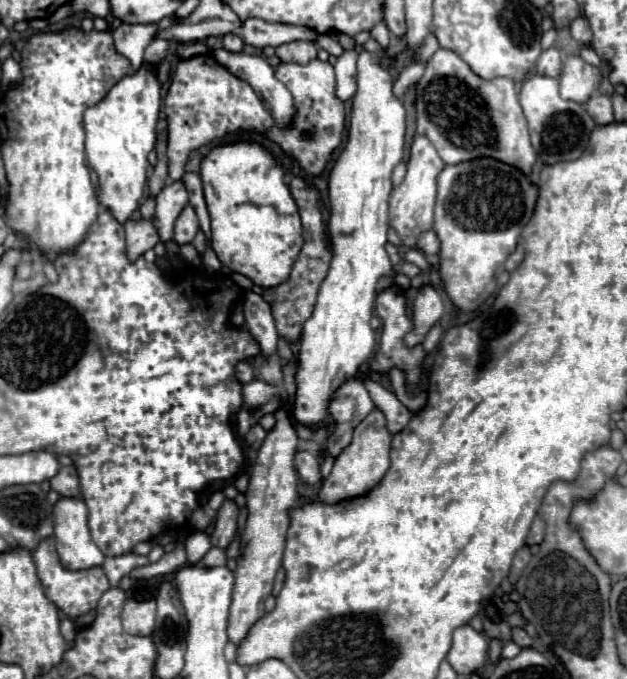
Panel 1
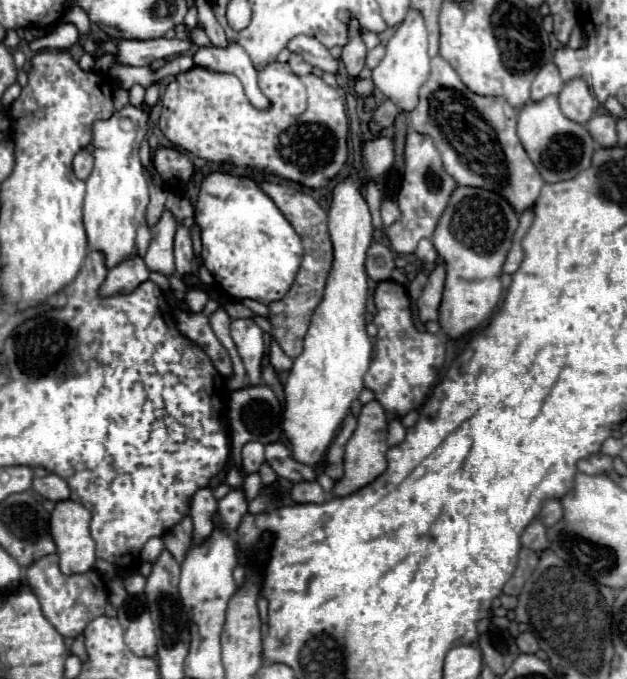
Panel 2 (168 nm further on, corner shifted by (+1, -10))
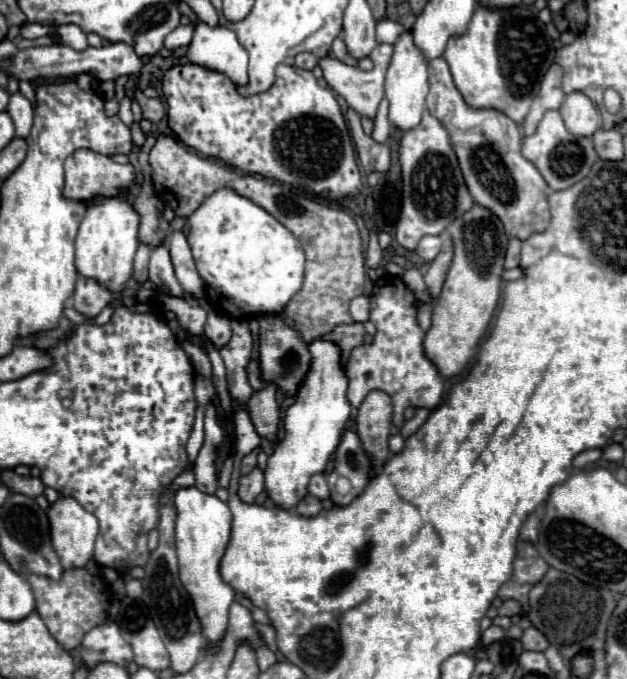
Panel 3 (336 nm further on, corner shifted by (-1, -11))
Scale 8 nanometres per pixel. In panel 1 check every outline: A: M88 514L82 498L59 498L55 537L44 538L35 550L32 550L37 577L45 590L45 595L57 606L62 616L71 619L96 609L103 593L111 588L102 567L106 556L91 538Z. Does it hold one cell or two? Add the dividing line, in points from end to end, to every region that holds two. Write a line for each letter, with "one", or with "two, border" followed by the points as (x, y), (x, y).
A: two, border (54, 537), (58, 559), (69, 570), (84, 570), (95, 566), (101, 567)

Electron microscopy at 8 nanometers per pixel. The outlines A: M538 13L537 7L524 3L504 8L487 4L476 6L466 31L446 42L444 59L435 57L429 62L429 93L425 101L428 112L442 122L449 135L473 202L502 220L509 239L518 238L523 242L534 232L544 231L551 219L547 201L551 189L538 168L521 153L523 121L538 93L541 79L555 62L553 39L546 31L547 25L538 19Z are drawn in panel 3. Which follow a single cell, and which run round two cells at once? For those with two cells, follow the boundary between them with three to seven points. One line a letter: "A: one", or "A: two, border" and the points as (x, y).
A: two, border (444, 58), (449, 66), (456, 88), (471, 106), (498, 108), (521, 125)

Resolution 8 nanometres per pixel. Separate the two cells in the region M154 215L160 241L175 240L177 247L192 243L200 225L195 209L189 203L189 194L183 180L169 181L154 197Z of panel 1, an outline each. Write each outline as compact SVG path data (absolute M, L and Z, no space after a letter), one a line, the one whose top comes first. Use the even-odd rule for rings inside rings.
M183 180L169 181L161 192L154 197L156 210L154 215L160 241L163 243L173 239L174 222L183 207L189 203L189 194Z
M188 203L183 207L183 211L179 213L177 220L174 222L174 235L172 240L175 240L177 247L192 243L199 229L200 225L195 209L193 209L191 203Z

